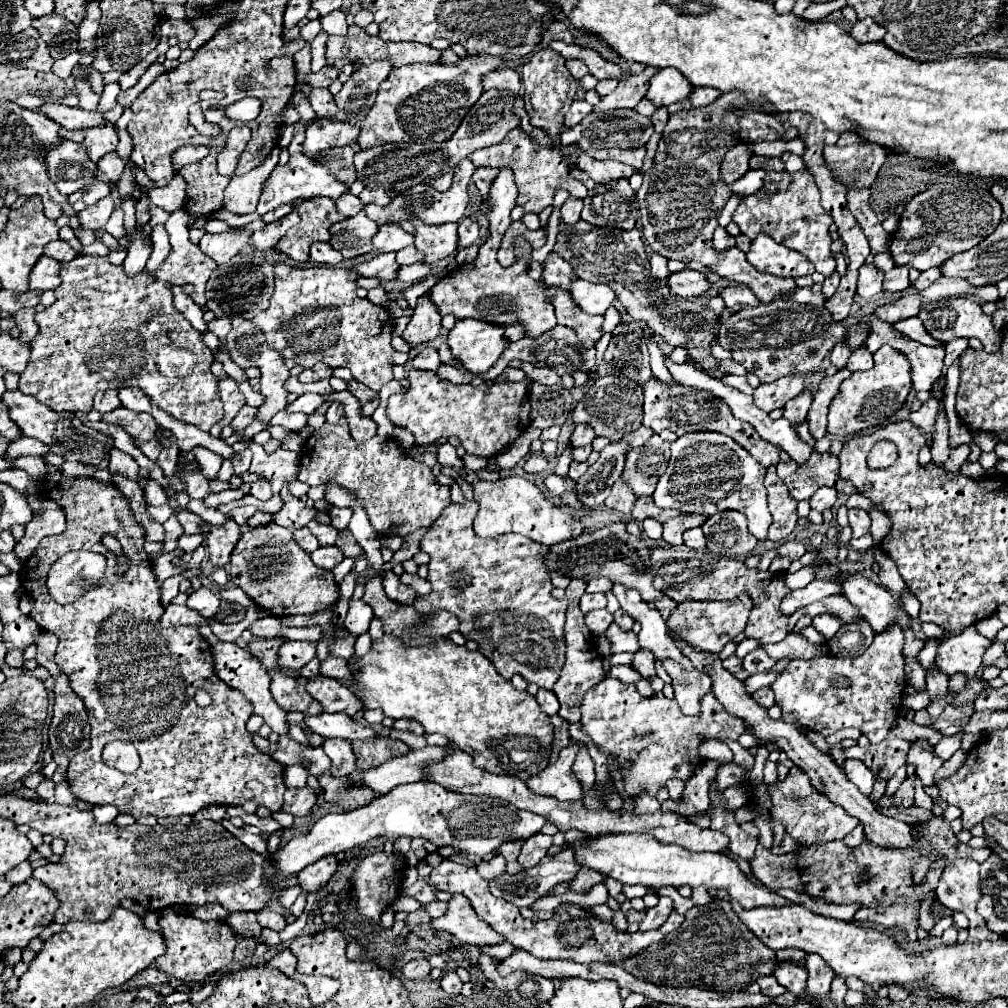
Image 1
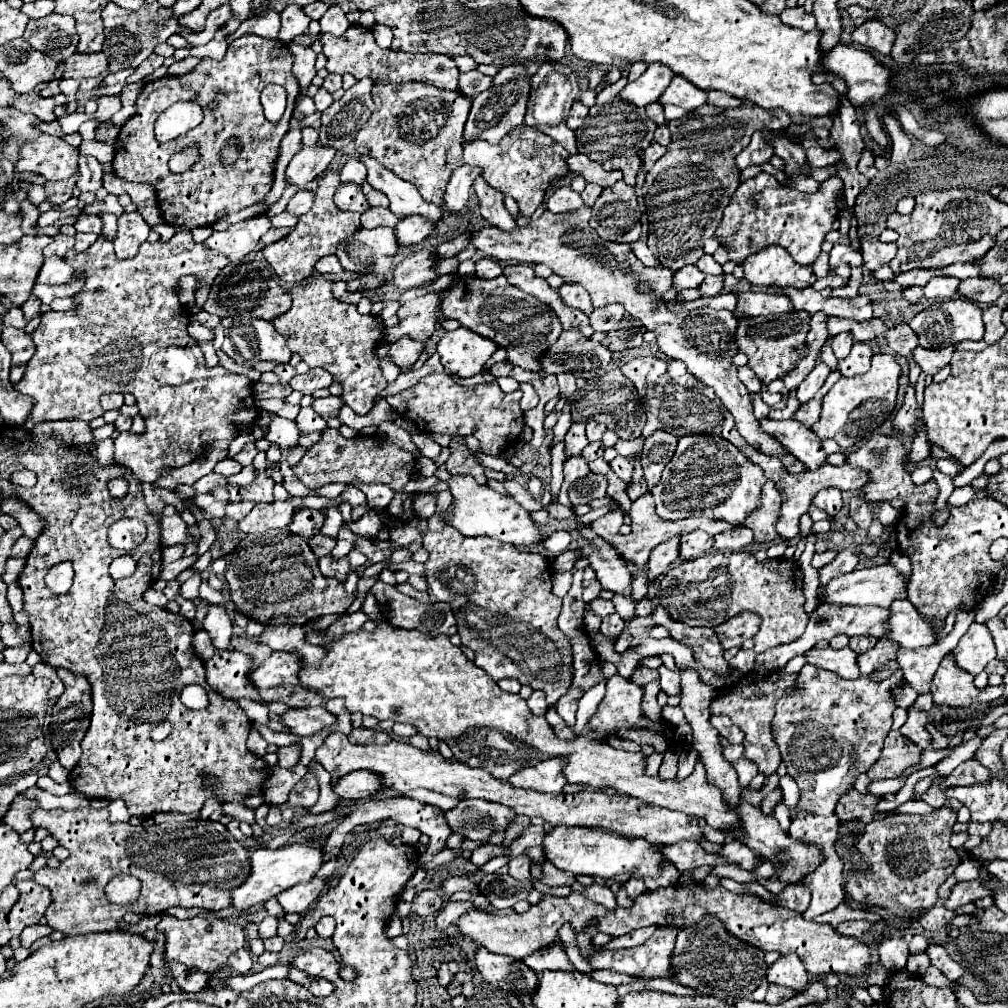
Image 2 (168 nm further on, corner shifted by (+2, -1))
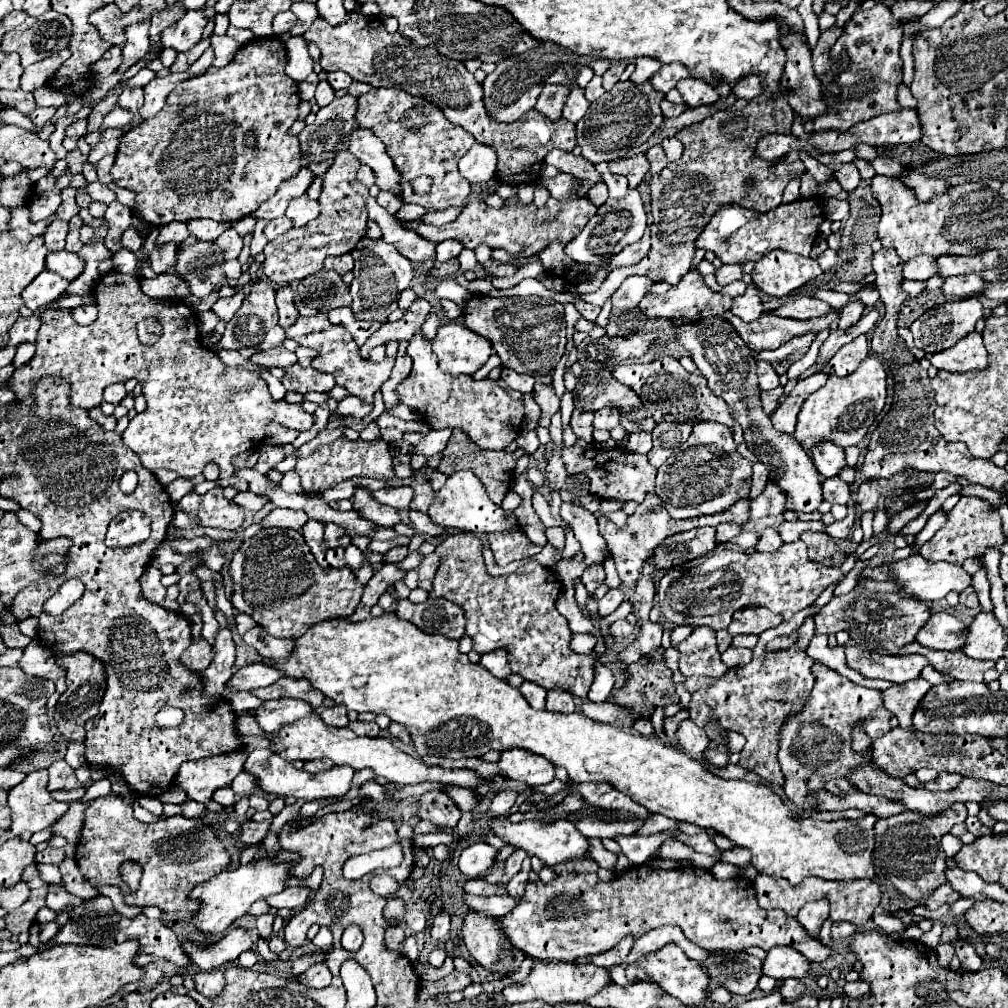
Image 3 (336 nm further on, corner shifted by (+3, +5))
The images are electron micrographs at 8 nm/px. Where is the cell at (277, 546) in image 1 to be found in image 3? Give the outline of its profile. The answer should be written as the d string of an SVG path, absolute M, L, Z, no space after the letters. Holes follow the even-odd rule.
M263 529L255 537L245 539L233 555L231 577L233 607L251 615L259 627L277 639L297 639L321 621L353 615L365 589L347 567L331 571L319 567L303 535L293 529Z

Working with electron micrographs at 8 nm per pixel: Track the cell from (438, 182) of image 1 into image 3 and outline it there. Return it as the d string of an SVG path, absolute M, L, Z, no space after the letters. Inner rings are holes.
M371 89L357 101L359 105L355 119L359 127L371 129L385 143L395 169L401 173L403 203L417 203L427 209L441 211L447 207L461 207L469 201L471 185L457 171L457 161L475 143L469 131L449 123L441 109L437 109L433 103L427 103L423 97L407 95L401 89ZM423 173L433 179L433 187L427 195L417 195L411 189L411 181Z

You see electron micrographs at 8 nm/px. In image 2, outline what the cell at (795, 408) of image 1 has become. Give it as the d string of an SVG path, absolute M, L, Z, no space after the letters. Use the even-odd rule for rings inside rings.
M824 363L816 365L814 371L812 371L812 373L800 383L800 387L796 389L796 397L798 397L798 401L800 401L800 403L810 401L810 399L816 395L816 391L822 387L822 383L826 381L828 373L830 373L830 367L826 367Z

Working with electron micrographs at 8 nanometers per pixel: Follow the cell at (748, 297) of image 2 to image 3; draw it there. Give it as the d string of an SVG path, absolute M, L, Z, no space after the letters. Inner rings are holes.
M797 297L793 301L789 301L787 305L779 307L775 313L781 317L789 317L789 319L799 319L799 321L807 321L807 319L817 319L817 317L825 317L829 315L833 309L827 303L821 303L819 299L813 297Z

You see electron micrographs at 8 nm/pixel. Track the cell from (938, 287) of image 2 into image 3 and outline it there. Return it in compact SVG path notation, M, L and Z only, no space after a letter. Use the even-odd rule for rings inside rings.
M961 275L961 277L947 277L941 289L949 299L965 299L965 297L981 295L985 283L987 281L979 275Z

